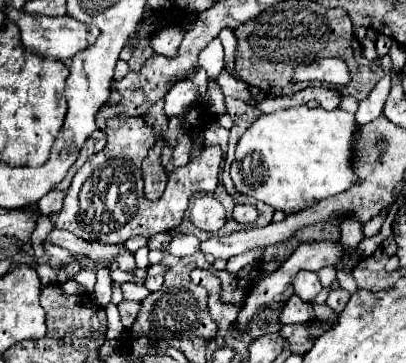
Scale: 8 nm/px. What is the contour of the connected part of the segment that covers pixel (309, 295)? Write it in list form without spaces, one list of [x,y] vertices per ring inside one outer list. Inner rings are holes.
[[[301,271],[293,279],[293,287],[295,287],[295,295],[301,297],[305,303],[313,303],[317,293],[323,289],[321,283],[319,283],[317,273],[311,273],[311,271]]]

